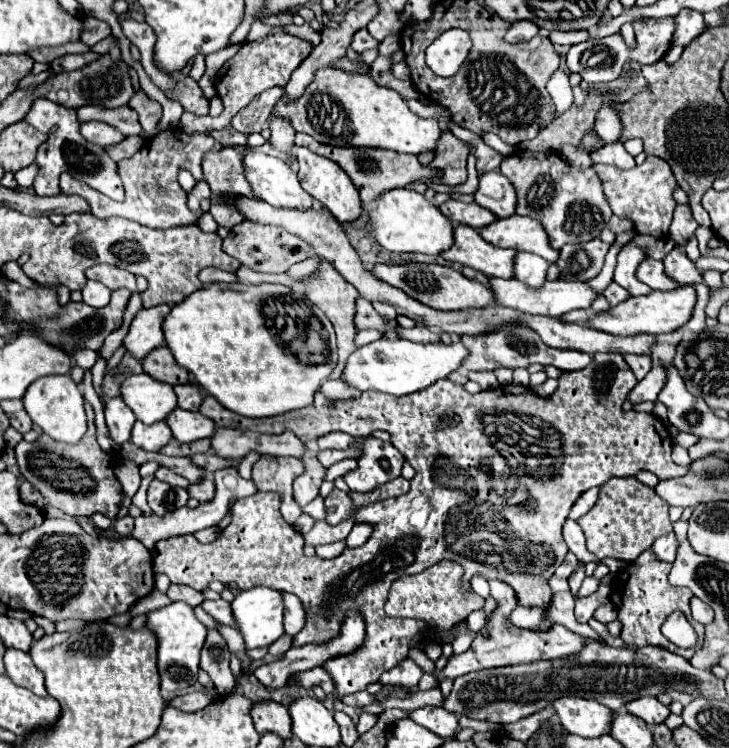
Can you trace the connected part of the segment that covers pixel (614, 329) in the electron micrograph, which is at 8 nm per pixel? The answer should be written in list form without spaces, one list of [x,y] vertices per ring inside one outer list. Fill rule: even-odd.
[[[685,285],[679,287],[677,291],[651,291],[649,295],[643,297],[631,297],[603,313],[591,315],[585,325],[611,335],[639,335],[639,333],[659,335],[659,333],[671,333],[677,327],[685,325],[691,317],[693,307],[695,307],[695,289]]]

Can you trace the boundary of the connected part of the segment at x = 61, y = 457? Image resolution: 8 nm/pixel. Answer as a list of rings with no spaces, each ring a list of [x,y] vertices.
[[[85,403],[85,411],[87,411],[89,429],[77,445],[59,443],[55,439],[49,439],[49,435],[41,435],[33,443],[21,441],[15,447],[15,459],[17,459],[17,467],[23,475],[23,479],[27,479],[33,487],[37,487],[43,493],[43,497],[47,499],[47,503],[53,505],[53,507],[45,509],[46,518],[65,518],[63,513],[67,513],[67,515],[85,515],[73,518],[76,521],[93,523],[91,515],[103,513],[109,519],[115,519],[121,509],[123,489],[121,489],[119,479],[113,473],[111,455],[105,453],[97,443],[93,407],[89,403]]]

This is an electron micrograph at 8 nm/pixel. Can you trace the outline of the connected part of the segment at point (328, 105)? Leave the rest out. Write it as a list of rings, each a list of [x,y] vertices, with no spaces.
[[[333,67],[315,71],[313,81],[299,99],[293,101],[283,95],[271,115],[287,119],[297,133],[307,133],[315,141],[333,147],[373,147],[421,155],[427,151],[435,153],[443,133],[437,119],[415,115],[397,91],[377,87],[369,75],[349,75]]]

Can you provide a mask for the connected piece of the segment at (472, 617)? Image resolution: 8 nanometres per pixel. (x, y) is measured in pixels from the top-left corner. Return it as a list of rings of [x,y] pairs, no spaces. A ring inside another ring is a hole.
[[[480,609],[471,613],[466,619],[466,624],[471,632],[479,631],[485,624],[483,610]]]

